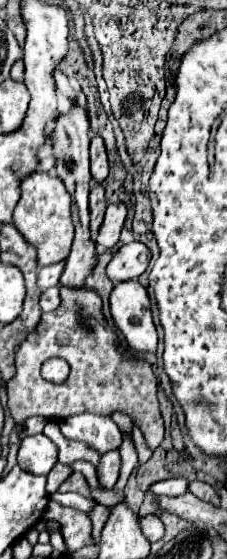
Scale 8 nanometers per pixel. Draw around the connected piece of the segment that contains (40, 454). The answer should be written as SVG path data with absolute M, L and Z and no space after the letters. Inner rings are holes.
M45 434L27 436L21 440L17 464L31 474L49 474L57 462L57 448Z

